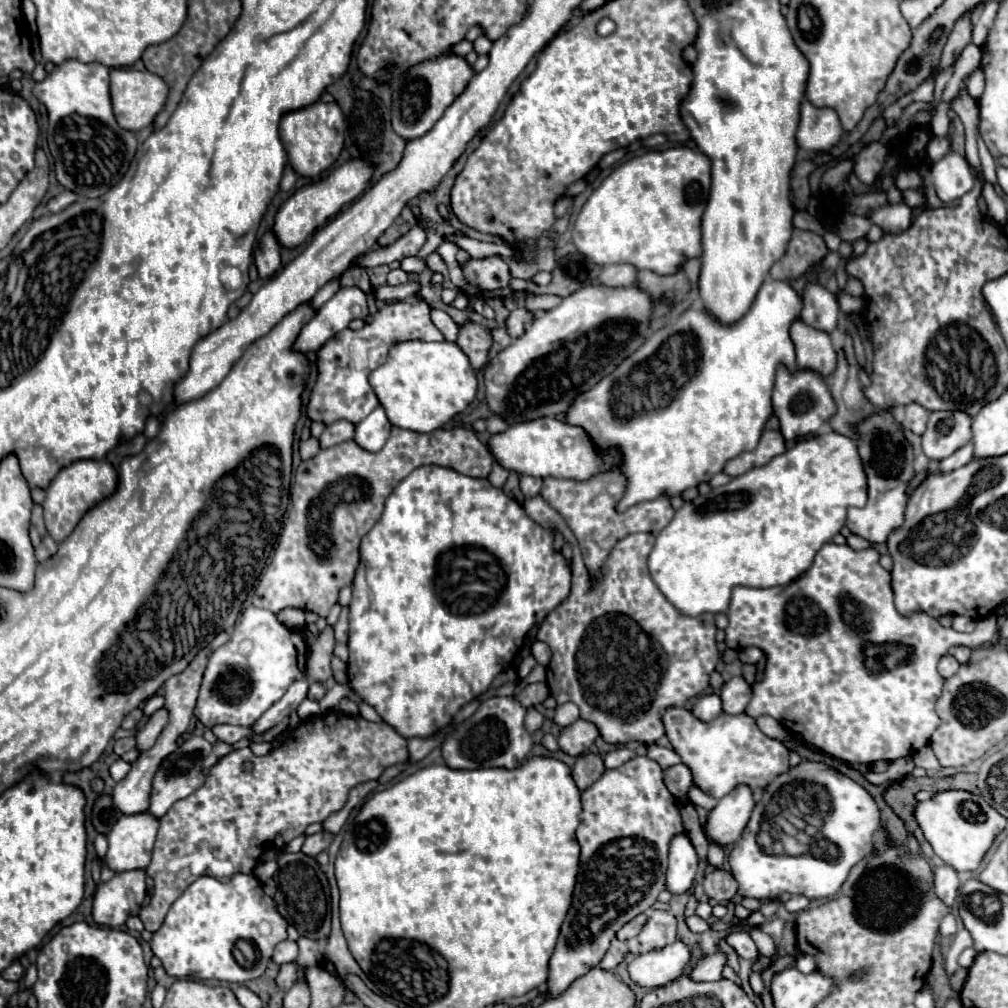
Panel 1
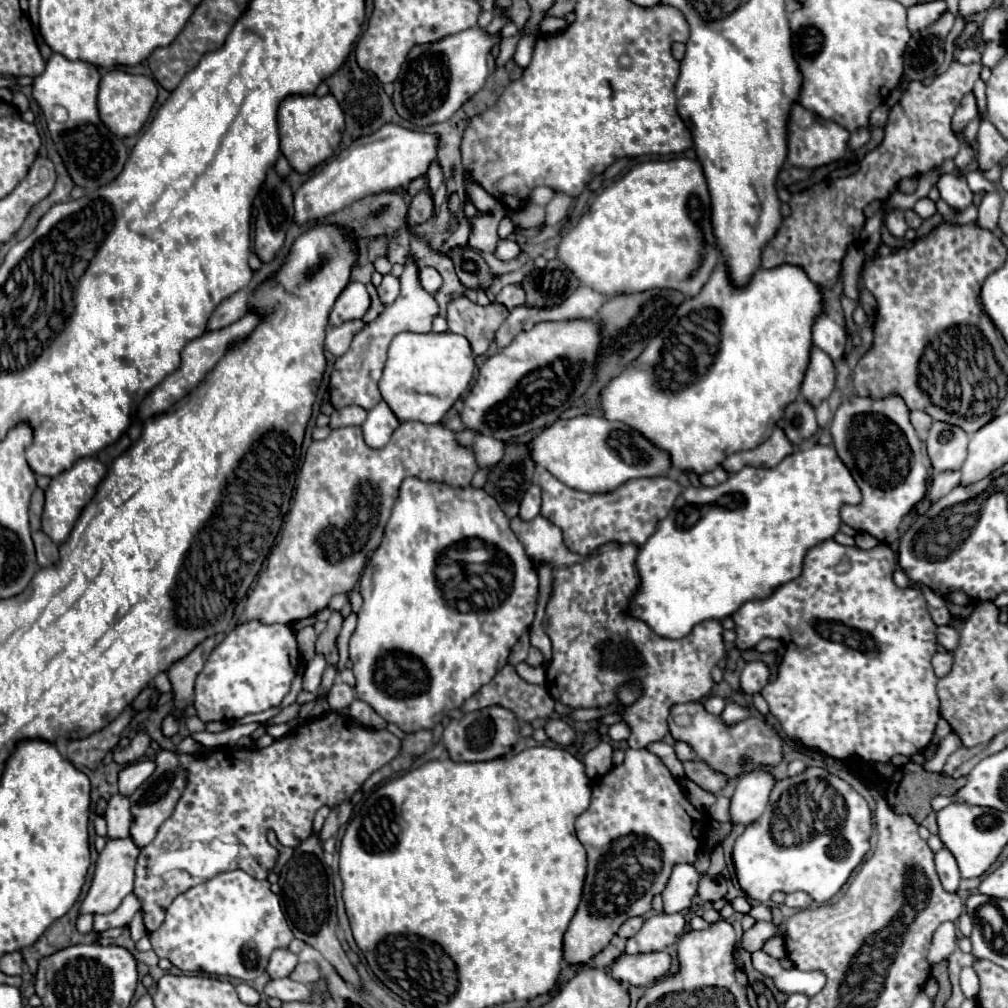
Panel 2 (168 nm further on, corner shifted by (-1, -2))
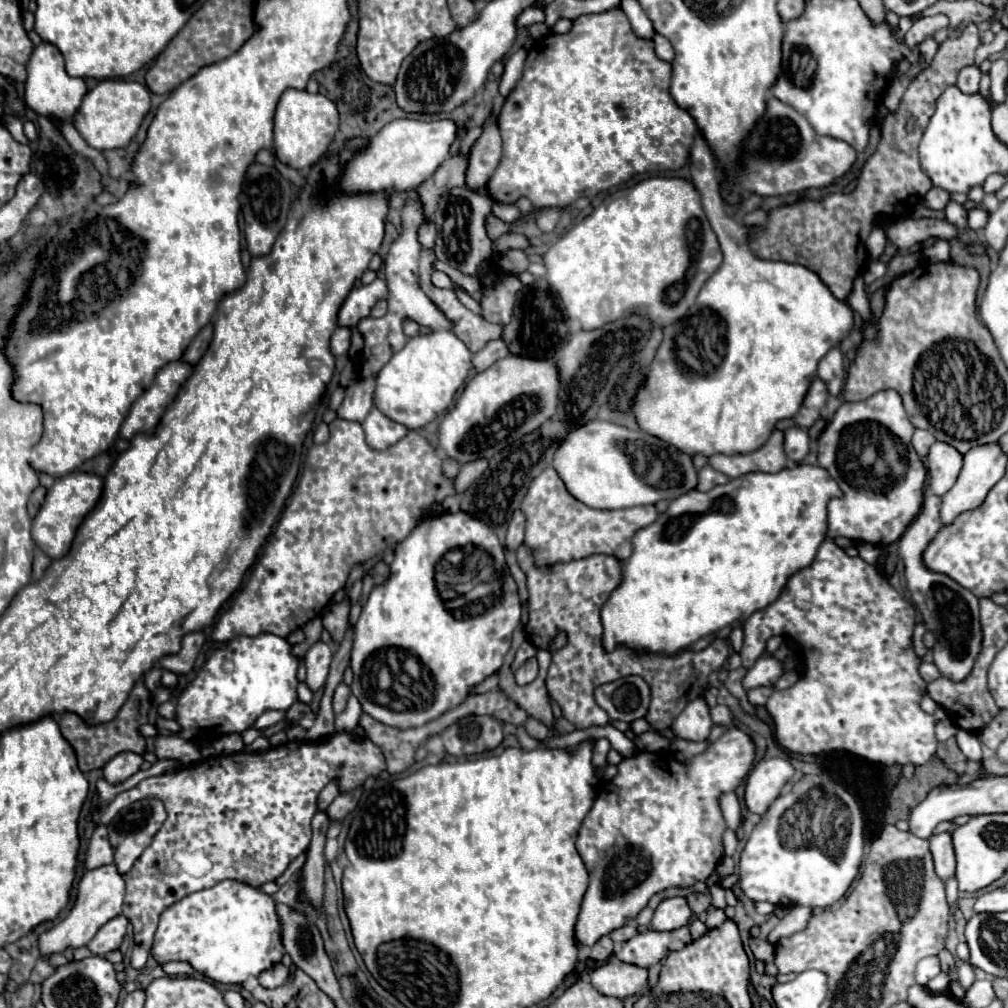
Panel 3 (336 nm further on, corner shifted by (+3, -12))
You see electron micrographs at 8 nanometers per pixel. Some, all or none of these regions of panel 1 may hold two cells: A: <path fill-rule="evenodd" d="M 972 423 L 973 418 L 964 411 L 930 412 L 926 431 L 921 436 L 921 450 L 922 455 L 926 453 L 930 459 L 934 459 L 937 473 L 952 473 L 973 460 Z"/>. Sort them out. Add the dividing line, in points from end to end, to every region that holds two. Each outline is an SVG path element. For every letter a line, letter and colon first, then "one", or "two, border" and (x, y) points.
A: two, border (970, 442), (952, 454), (935, 463)

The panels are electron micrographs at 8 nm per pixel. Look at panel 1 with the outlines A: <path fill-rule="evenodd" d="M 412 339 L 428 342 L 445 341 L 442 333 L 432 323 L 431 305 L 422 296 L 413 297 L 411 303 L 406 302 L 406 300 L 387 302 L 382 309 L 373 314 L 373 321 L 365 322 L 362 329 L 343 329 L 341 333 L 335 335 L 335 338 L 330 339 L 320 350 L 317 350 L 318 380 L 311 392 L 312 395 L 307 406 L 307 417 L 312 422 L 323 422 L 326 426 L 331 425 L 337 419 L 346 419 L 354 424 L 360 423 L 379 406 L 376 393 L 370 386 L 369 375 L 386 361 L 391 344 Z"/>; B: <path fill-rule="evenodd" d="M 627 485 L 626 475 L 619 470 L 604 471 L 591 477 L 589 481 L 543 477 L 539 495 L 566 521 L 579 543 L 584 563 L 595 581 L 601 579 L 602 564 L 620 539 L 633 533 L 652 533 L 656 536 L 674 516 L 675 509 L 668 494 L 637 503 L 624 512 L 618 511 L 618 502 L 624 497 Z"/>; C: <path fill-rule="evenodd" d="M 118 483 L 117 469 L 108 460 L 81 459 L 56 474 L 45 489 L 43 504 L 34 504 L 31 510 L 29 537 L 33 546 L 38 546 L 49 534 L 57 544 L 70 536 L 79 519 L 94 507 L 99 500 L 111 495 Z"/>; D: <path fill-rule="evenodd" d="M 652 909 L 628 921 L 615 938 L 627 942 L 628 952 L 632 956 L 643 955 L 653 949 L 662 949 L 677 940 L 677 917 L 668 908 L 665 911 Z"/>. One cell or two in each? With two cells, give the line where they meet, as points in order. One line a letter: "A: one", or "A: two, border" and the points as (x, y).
A: one
B: one
C: two, border (41, 504), (42, 518), (47, 533)
D: two, border (649, 915), (637, 933), (627, 941)

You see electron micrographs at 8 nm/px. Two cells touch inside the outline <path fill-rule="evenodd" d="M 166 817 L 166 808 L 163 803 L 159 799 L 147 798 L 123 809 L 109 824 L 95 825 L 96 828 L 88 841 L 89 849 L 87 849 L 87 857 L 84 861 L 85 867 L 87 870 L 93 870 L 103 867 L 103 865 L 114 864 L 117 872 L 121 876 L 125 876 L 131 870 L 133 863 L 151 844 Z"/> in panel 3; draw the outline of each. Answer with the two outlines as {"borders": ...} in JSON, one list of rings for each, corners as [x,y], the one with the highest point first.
{"borders":[[[[147,798],[129,805],[116,815],[113,821],[106,824],[108,841],[111,848],[113,848],[114,865],[121,876],[125,876],[131,870],[133,863],[139,859],[143,851],[151,844],[159,828],[163,826],[166,817],[166,808],[163,803],[159,799]]],[[[106,824],[95,826],[96,828],[88,841],[89,849],[87,849],[87,857],[85,857],[84,861],[87,870],[114,864],[113,848],[111,848],[108,841],[107,826]]]]}

